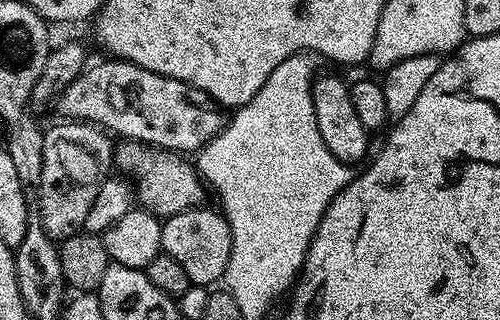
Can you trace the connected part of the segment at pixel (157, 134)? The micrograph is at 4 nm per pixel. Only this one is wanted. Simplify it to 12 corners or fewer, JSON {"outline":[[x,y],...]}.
{"outline":[[106,60],[58,95],[66,120],[197,152],[224,110],[200,88]]}

